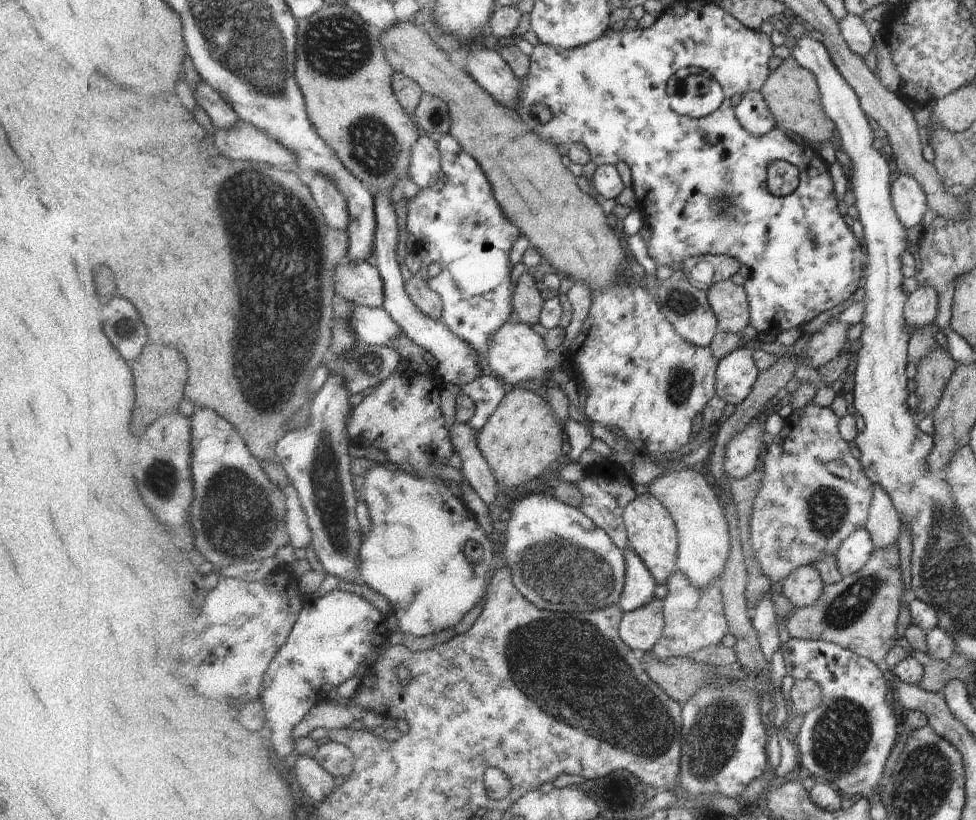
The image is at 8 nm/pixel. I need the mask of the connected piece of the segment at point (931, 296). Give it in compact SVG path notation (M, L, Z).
M918 287L911 292L904 304L904 318L913 328L933 324L938 310L936 290L930 287Z

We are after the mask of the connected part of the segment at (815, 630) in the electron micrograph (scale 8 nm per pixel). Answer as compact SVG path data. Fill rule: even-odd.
M895 547L875 549L869 563L859 573L844 577L838 584L826 585L815 604L797 608L786 625L789 636L839 644L881 668L883 656L895 646L895 618L901 596L901 572Z

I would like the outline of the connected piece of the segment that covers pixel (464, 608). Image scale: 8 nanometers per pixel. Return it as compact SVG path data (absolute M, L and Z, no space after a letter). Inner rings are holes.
M376 464L367 470L364 474L365 482L363 485L363 500L366 502L369 508L369 515L371 518L371 532L363 537L364 543L361 546L361 557L359 560L362 581L371 589L380 593L387 599L391 606L391 610L394 611L395 617L398 620L398 628L402 633L406 635L413 635L414 637L427 636L434 634L435 632L441 632L448 628L454 628L457 626L465 614L469 612L474 606L477 606L481 600L486 600L489 596L489 588L494 575L491 576L491 568L493 568L493 560L495 560L495 550L493 550L493 542L486 532L483 532L483 528L477 524L477 520L474 518L474 514L469 510L465 504L459 502L459 498L455 498L453 492L449 490L448 486L444 484L441 479L426 478L423 476L416 476L411 472L387 470L382 464ZM469 540L474 540L477 545L483 549L483 562L477 564L477 562L471 562L467 556L465 556L465 546Z

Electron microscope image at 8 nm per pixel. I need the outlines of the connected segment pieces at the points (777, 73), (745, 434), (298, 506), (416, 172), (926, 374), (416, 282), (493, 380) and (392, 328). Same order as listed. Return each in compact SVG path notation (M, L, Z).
M792 56L783 59L783 64L769 74L769 79L760 92L776 117L778 128L793 131L805 143L814 147L818 147L823 142L832 141L837 129L824 110L824 101L816 77L813 72L800 66Z
M766 412L747 424L747 428L727 444L724 468L731 479L743 479L760 468L761 456L772 441L765 431Z
M289 486L281 490L285 494L285 506L288 509L287 532L293 548L307 548L312 544L312 529L309 528L308 514L305 513L303 502L297 490Z
M422 134L412 150L410 179L420 189L433 188L443 174L442 157L436 137Z
M938 346L930 355L916 363L913 380L917 386L914 392L917 404L913 407L913 412L931 415L939 403L947 380L956 368L957 364Z
M419 275L405 280L405 292L409 294L411 301L433 320L442 321L444 316L444 302L441 296L433 292L428 282Z
M489 371L483 377L461 387L460 393L469 396L476 405L475 417L469 422L473 430L480 432L487 425L508 394L508 389L505 382Z
M356 305L353 310L351 328L357 336L357 342L391 349L397 346L397 338L402 332L399 324L395 323L383 307L362 305Z

